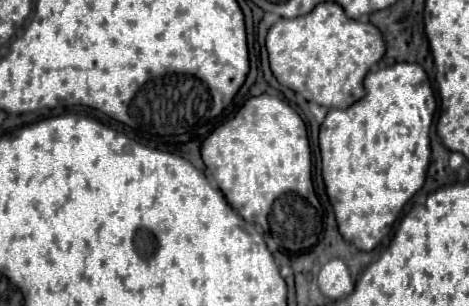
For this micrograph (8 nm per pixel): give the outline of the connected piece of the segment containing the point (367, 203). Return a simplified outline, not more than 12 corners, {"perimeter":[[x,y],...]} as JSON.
{"perimeter":[[417,63],[365,75],[319,129],[339,233],[361,251],[423,187],[437,107]]}

